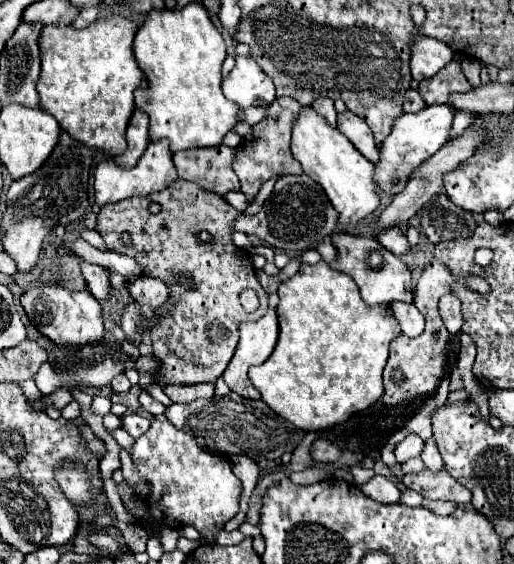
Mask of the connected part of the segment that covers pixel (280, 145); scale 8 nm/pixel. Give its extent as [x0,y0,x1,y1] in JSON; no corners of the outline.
[232,98,304,198]

